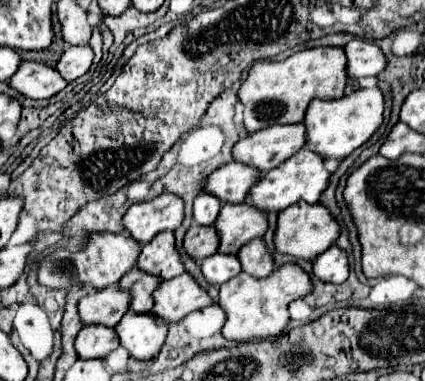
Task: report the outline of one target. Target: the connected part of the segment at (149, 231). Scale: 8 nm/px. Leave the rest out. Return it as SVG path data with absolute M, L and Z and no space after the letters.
M162 193L150 201L134 203L124 215L126 231L138 243L150 243L160 231L178 229L184 219L184 201L180 195Z

